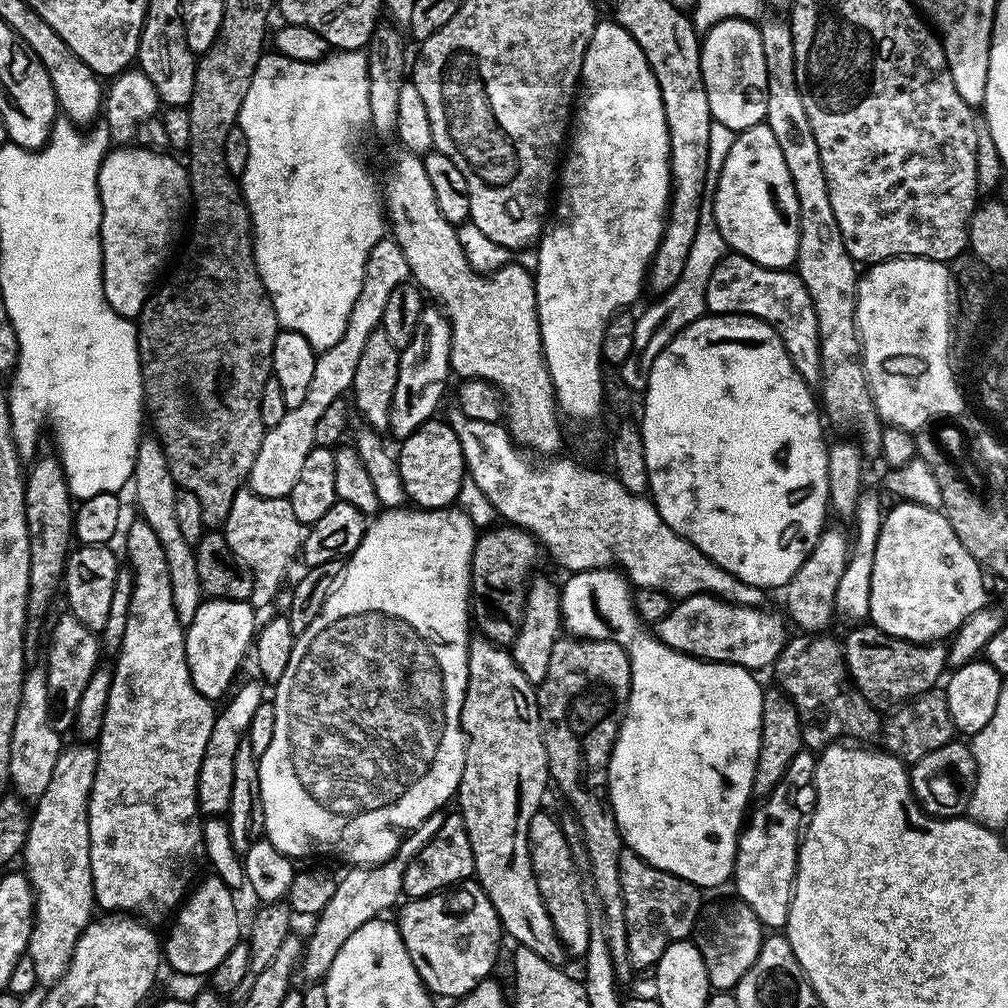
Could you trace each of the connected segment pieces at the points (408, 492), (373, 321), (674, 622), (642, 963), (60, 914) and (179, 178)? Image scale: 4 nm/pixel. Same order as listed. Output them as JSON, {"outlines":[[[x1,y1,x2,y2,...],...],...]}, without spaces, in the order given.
{"outlines":[[[440,418,427,420,422,426,418,426,418,430,414,430,414,434,410,434,399,445,398,459,400,461,400,473,402,474,402,482,404,483,404,495,413,505,419,506,421,509,429,508,447,508,455,505,456,495,460,492,464,480,466,484,466,465,464,462,464,451,460,445,460,439,455,430,452,429,451,423,440,421]],[[395,239,380,240,374,250,370,250,362,290,358,294,358,302,354,302,354,310,350,310,342,338,338,338,332,348,317,355,314,375,302,406,288,409,286,418,282,418,278,426,265,431,258,458,254,458,254,466,246,481,247,487,256,495,262,498,287,498,292,493,294,482,298,482,298,474,306,463,306,454,310,454,314,446,314,426,318,426,318,418,322,418,322,413,330,407,330,402,341,399,345,395,343,392,347,393,351,389,354,370,358,370,358,358,366,346,366,338,370,338,375,328,381,327,380,319,386,310,386,302,390,299,390,290,405,283,409,276,406,254,396,245]],[[701,594,698,596,686,596,679,602,673,603,672,609,654,626,654,635,666,646,670,646,679,652,685,652,687,656,695,656,697,660,707,660,714,664,737,664,740,668,757,670,775,665,778,654,784,648,786,635,784,636,785,621,776,616,764,612,761,607,748,608,745,604,729,604,718,596]],[[627,846,620,849,618,874,626,914,628,957,633,969,651,969,671,944,689,939,693,935,702,911,701,889,666,870,650,866]],[[92,746,76,747,80,748,65,747,61,751,50,786,46,786,40,799,35,801,28,837,22,847,23,867,32,883,32,891,36,893,36,914,26,956,40,986,51,986,64,977,78,938,94,916,88,799,96,773,97,749]],[[113,147,101,162,98,174,104,293,112,309,129,318,139,317,148,297,157,287,160,271,167,266,180,231,183,228,185,231,186,217,190,212,187,167,168,156,172,154,167,151,135,147]]]}

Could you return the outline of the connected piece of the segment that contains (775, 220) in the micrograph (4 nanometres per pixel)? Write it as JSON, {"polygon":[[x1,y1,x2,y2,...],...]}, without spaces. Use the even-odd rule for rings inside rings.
{"polygon":[[767,122,755,124,739,133,730,146,730,154,726,154,726,162,714,185,712,213,725,245,735,255,750,258,767,268,788,270,795,265,800,237,798,194,794,194,794,182,790,178,790,170,786,170,786,158,782,158,782,150,778,150,778,138,774,138,774,130,770,130]]}

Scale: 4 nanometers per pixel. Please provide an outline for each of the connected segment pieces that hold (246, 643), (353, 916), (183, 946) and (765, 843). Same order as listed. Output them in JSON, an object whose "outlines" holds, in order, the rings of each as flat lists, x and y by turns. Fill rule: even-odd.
{"outlines":[[[208,598,201,603,198,614,194,614,194,622,187,625,184,645,190,678,206,699,219,701,219,696,223,697,233,687,232,679,235,678,236,671,243,666,244,655,247,652,249,655,254,644,254,637,258,631,256,616,257,609,247,600]],[[408,842,401,843,399,850,386,862,375,866,352,866,348,873,337,879,334,898,326,902,326,906,315,917,312,933,306,936,306,947,302,952,302,972,312,979,312,982,319,981,327,976,334,958,338,958,338,950,346,946,346,938,354,934,366,922,377,919,396,899,401,899,404,891,404,875,406,866,412,860,413,845],[357,888,357,892,356,892],[317,979,317,980,316,980]],[[208,876,200,885,195,885,194,891,181,903,180,907,174,913,174,919,171,921,172,929,168,932,168,937,162,940,162,956,176,972,181,972,184,976,204,976,207,977,234,950,236,944,241,943,242,932,240,936,240,920,236,917,236,900,232,897,232,892,228,889,228,884,220,876]],[[812,750,794,754,780,784,761,803,764,805,747,817,736,842,735,895,748,904,750,910,754,910,761,925,768,930,784,930,788,926,796,883,796,853,800,851,802,839,802,816,800,820,800,812,792,801,792,792,813,783,817,759,817,753]]]}

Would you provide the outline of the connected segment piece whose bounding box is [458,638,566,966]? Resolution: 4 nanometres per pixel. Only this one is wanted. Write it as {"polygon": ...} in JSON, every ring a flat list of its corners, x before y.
{"polygon":[[483,638,473,639,468,645,468,685,464,691,464,705,460,711,460,727,464,729,466,747,464,749,464,769,462,770,458,793,458,801,460,800,458,815,464,819,466,834,470,838,470,850,474,850,474,866,476,867,474,873,475,883,490,898,490,902,500,919,501,929,507,935,509,932,517,940,515,943,519,947,534,950,534,954,546,958,546,962,557,966,563,965,565,963,563,960,564,956,566,957,566,949,552,930,552,920,548,916,548,907,544,905,544,899,540,897,540,891,532,873,530,854,528,853,528,823,530,822,530,818,534,818,536,812,541,811,543,804,540,803,544,800,544,791,550,788,548,755,546,754,546,746,544,745,544,733,540,731,540,711,536,705,536,688,525,678,522,670,518,670,518,666,512,661,511,651,505,650,501,645,492,644,489,640]]}

